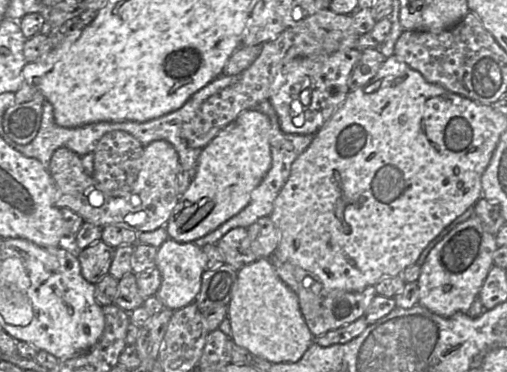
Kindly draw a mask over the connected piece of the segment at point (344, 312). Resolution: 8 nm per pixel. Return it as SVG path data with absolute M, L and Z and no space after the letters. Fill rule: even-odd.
M275 257L270 259L281 280L296 293L302 315L315 338L329 331L347 326L355 320L364 317L371 302L377 295L374 286L355 292L329 289L323 285L315 274L292 263L280 261Z

